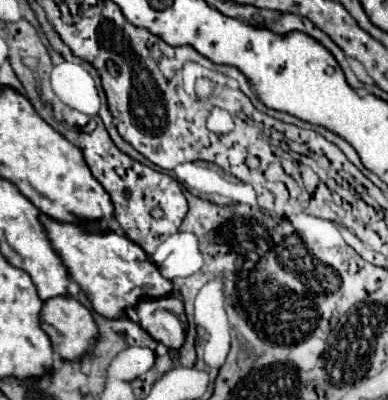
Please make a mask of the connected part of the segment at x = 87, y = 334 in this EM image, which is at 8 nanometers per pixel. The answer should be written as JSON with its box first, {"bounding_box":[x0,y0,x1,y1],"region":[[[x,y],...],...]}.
{"bounding_box":[41,295,97,359],"region":[[[59,295],[43,301],[41,307],[41,329],[49,335],[53,343],[53,351],[61,359],[79,359],[83,353],[89,351],[89,345],[97,339],[97,325],[93,321],[91,311],[81,305],[73,295]]]}

